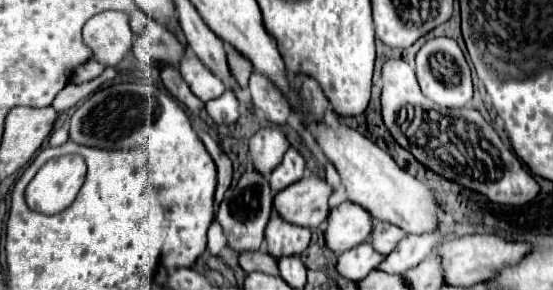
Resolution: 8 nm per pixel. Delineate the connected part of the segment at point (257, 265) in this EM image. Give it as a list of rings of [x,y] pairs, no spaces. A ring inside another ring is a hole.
[[[264,250],[258,252],[242,252],[240,254],[240,264],[242,268],[250,274],[250,272],[266,272],[266,274],[278,274],[278,260],[274,260],[274,256],[270,256]]]

